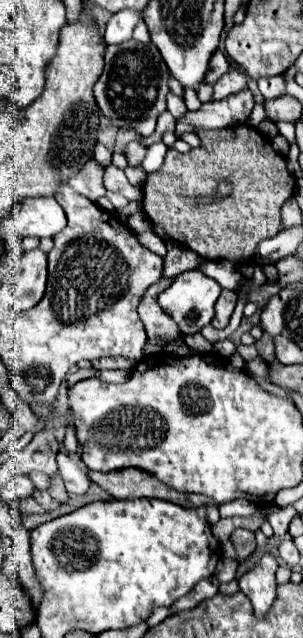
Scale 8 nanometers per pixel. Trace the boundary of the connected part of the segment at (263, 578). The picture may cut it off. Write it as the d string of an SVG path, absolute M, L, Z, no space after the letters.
M266 552L260 558L260 562L238 580L240 590L250 598L258 618L262 618L270 610L270 606L276 598L276 576L274 576L276 568L278 568L278 564L276 564L274 556L270 552Z

